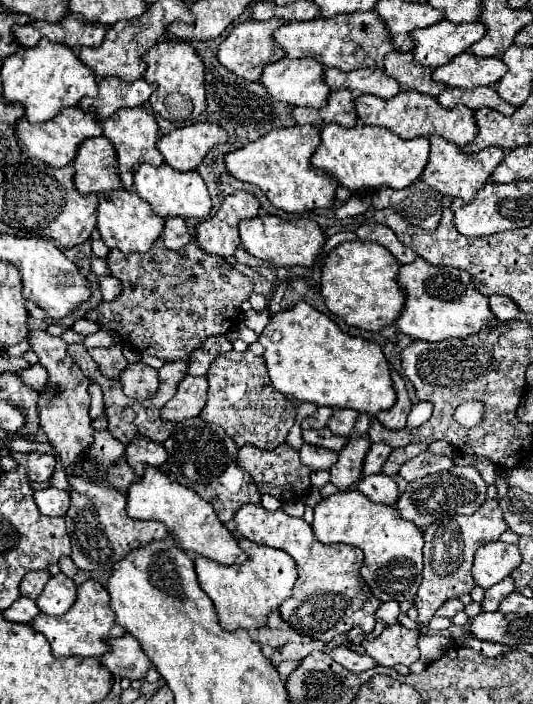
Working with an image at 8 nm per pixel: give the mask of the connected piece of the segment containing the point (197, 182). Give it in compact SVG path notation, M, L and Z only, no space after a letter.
M167 163L159 165L159 167L151 167L151 165L141 165L135 171L135 193L145 199L153 211L157 215L161 215L163 219L167 217L199 217L205 219L211 213L211 197L209 191L201 179L201 175L197 171L177 171L173 167L169 167Z

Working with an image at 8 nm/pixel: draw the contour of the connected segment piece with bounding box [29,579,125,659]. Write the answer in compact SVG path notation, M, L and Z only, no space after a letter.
M89 579L77 587L77 599L67 613L59 617L39 613L29 625L49 639L53 655L57 659L61 657L101 657L109 649L105 645L109 637L125 635L125 629L115 623L115 615L113 615L109 601L111 601L109 591L101 583Z

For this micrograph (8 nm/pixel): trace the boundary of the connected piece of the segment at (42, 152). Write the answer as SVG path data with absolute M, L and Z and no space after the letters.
M65 107L57 113L57 117L49 119L45 123L29 123L25 117L19 119L19 123L17 123L17 139L19 139L19 147L21 147L23 155L37 157L51 167L69 165L75 159L79 145L85 139L99 137L101 133L103 133L101 123L95 121L95 117L91 117L91 113L81 111L79 107Z

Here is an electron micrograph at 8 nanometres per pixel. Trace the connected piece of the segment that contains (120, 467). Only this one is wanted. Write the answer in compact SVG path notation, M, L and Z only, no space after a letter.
M117 461L117 465L113 465L113 469L109 469L109 477L107 479L115 489L127 491L129 485L133 481L137 481L139 477L133 473L133 469L127 465L127 461Z

